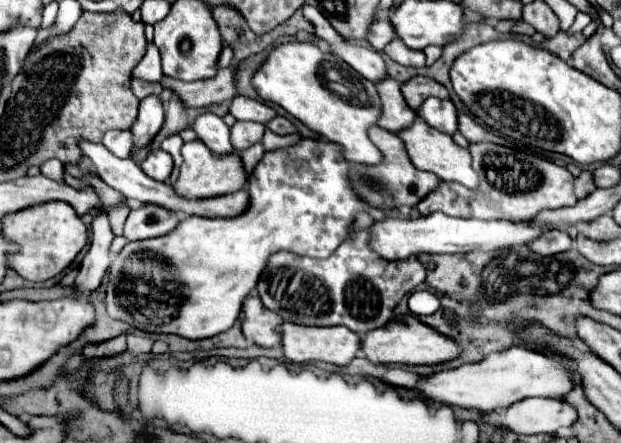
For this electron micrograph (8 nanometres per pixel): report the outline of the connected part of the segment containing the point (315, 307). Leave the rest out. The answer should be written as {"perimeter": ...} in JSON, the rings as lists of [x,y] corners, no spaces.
{"perimeter":[[[368,229],[348,235],[348,239],[328,257],[312,259],[288,251],[278,251],[268,259],[268,267],[258,281],[262,303],[284,321],[300,325],[346,325],[364,335],[388,323],[400,299],[426,279],[418,259],[386,261],[368,247]]]}

